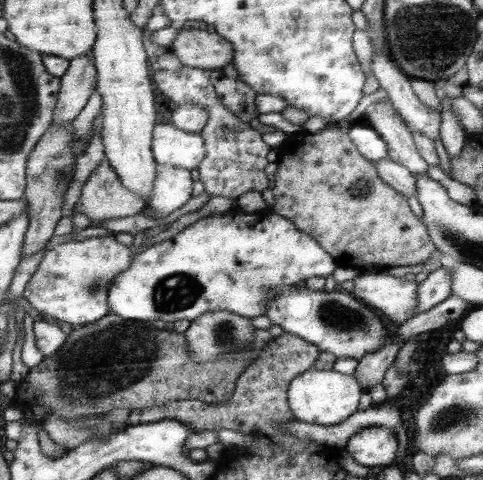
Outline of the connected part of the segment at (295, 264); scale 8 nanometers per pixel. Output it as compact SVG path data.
M235 207L222 215L213 215L204 220L199 219L197 222L184 227L171 238L154 243L150 247L143 249L139 254L134 255L129 268L113 279L111 289L107 293L107 304L109 305L110 313L124 317L124 319L153 322L158 325L162 325L168 321L185 320L191 322L198 316L202 316L204 312L215 309L237 313L247 318L260 317L260 315L267 313L267 303L269 303L269 299L271 299L273 293L280 293L285 287L291 287L291 285L302 283L302 281L306 282L311 277L328 277L336 266L335 258L331 254L328 254L315 238L296 229L296 226L287 218L280 217L280 214L275 214L270 210L247 214Z

